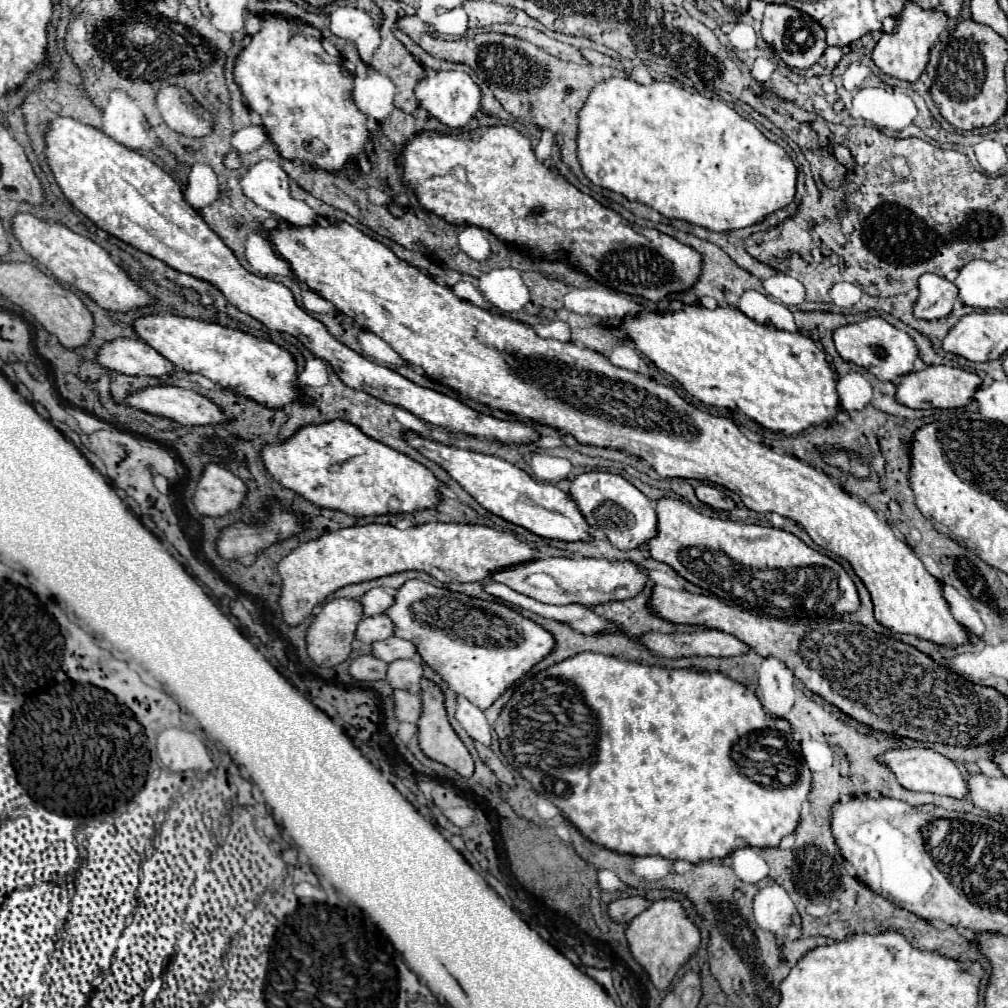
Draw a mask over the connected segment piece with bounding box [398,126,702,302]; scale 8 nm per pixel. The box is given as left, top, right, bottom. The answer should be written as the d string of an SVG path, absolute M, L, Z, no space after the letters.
M478 126L456 134L424 130L404 144L398 162L402 168L402 182L416 194L418 204L428 212L442 216L450 224L474 224L486 228L500 240L524 248L534 258L568 260L612 290L660 302L662 298L684 292L698 282L702 256L694 248L680 244L658 230L636 228L618 212L600 206L592 196L576 190L556 170L548 170L538 162L530 140L512 126Z

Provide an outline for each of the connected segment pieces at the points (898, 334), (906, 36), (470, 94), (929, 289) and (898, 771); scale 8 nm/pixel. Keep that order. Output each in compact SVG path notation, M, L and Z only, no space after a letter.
M868 316L862 322L838 326L832 332L832 340L834 340L836 352L840 354L840 358L844 362L864 368L866 372L874 374L878 380L898 382L904 374L914 370L914 360L918 358L918 348L914 344L914 340L906 332L890 326L880 316Z
M906 4L904 12L896 16L896 30L890 34L882 34L878 44L872 50L872 62L888 76L904 80L904 82L916 82L920 74L926 70L930 48L936 44L940 32L948 26L948 18L940 12L922 10L916 4Z
M440 70L440 72L428 72L414 88L418 104L436 120L450 128L462 128L470 118L474 118L480 112L480 88L478 84L466 74L466 72L454 72L454 70Z
M922 274L918 280L920 296L914 304L914 316L922 320L946 318L958 298L958 288L936 274Z
M904 748L904 750L890 750L884 756L880 756L880 760L884 764L890 766L890 770L896 774L898 782L914 792L932 792L932 794L942 794L942 796L952 796L958 800L964 800L968 796L968 784L964 780L964 776L960 774L958 766L938 754L932 748Z

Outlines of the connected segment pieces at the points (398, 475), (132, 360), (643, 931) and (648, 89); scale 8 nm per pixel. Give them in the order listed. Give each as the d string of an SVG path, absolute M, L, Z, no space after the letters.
M330 420L322 424L302 426L294 436L280 444L268 444L262 448L262 460L266 470L276 482L298 492L312 504L322 508L342 510L352 516L380 516L394 512L414 512L422 508L432 508L438 504L438 488L442 482L422 464L410 456L366 436L358 426L346 420Z
M114 338L110 342L104 342L98 348L94 362L100 368L114 370L126 376L162 378L176 370L172 362L168 362L160 352L138 338Z
M656 900L628 924L626 940L634 960L648 972L652 984L658 990L666 990L678 968L696 952L700 944L700 932L688 920L684 908L676 900Z
M630 78L602 80L590 92L588 100L584 102L584 106L578 112L578 162L582 166L582 172L586 174L586 178L592 184L602 186L606 190L614 190L628 200L646 204L646 206L658 210L666 218L686 220L690 224L708 228L712 232L730 232L730 230L738 230L738 228L746 228L746 226L752 226L756 222L762 222L768 214L790 204L794 200L794 194L796 194L796 166L788 158L784 148L770 142L752 122L740 118L740 114L736 110L732 110L730 106L726 106L722 100L712 100L712 98L706 98L698 92L688 92L680 86L670 84L670 82L652 82L652 84L644 86L644 84L638 84Z

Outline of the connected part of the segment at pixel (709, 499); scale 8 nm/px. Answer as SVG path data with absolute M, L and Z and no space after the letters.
M710 484L698 486L696 496L698 496L700 502L704 502L704 504L716 508L716 510L730 512L730 510L736 508L736 502L730 496L726 496L726 492L722 488L716 488L716 486L710 486Z

